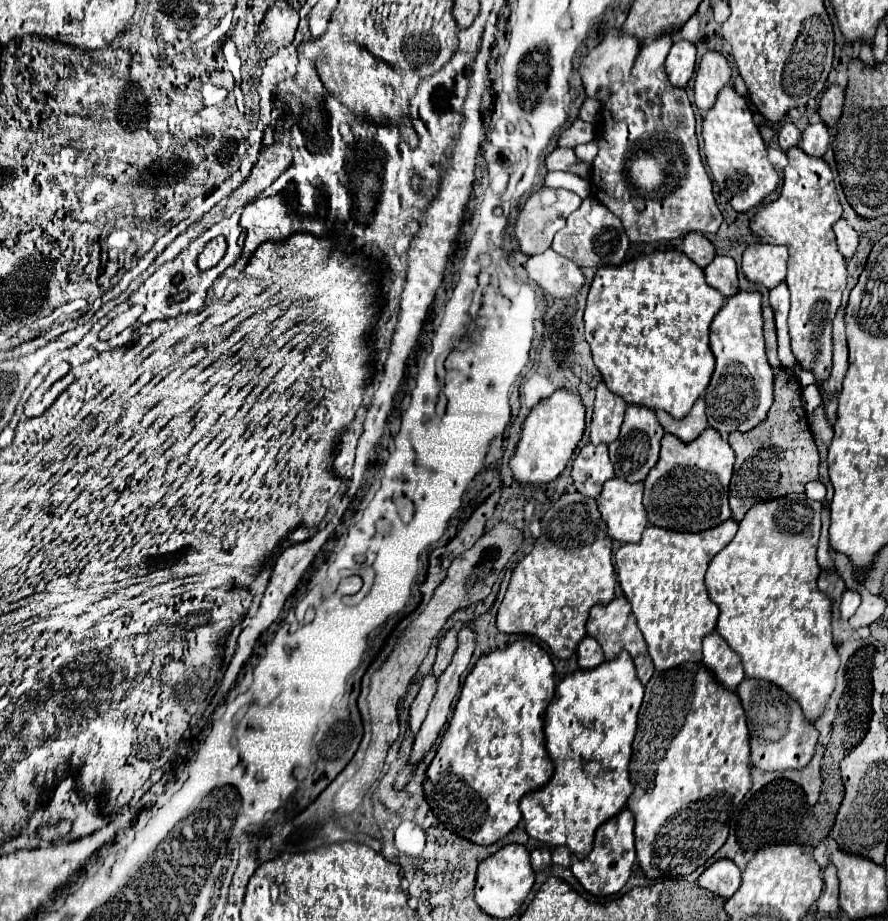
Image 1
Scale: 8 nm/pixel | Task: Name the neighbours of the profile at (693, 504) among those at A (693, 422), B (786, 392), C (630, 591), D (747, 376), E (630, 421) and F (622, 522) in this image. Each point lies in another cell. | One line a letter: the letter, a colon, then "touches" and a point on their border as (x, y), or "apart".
A: touches (686, 442)
B: touches (731, 476)
C: touches (688, 531)
D: touches (717, 431)
E: touches (658, 458)
F: touches (643, 504)

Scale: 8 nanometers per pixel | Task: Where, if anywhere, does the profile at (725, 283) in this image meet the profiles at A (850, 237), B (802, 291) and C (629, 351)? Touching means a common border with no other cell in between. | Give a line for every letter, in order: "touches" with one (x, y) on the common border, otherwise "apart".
A: apart
B: apart
C: touches (711, 286)

